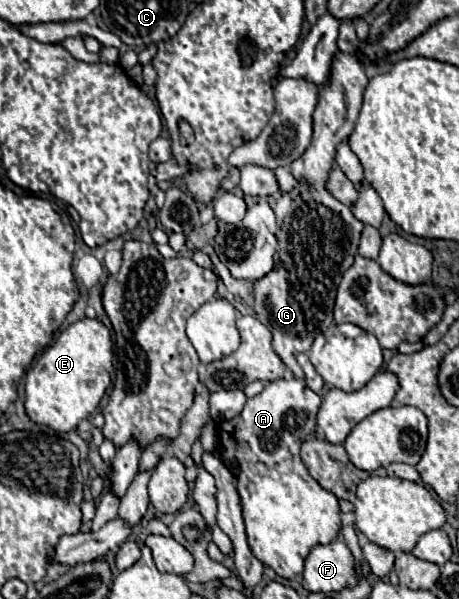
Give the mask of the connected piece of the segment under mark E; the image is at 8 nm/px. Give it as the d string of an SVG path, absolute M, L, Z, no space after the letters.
M80 319L68 325L54 345L42 351L34 367L26 373L26 413L30 421L48 425L58 433L76 429L82 419L98 407L112 375L110 331L98 319Z

